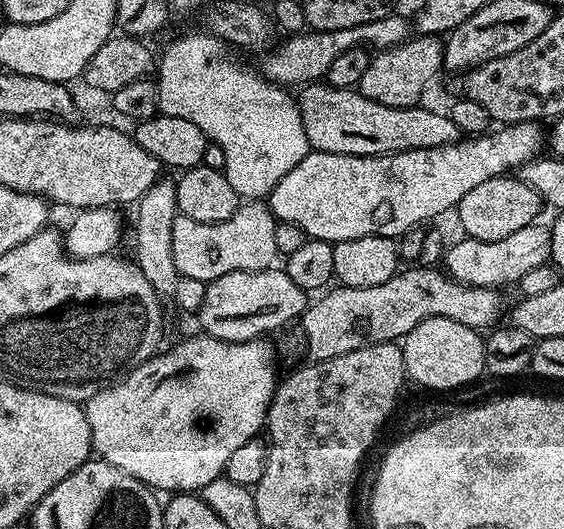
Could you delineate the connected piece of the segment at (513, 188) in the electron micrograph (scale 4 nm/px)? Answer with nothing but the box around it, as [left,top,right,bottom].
[455,176,542,240]

